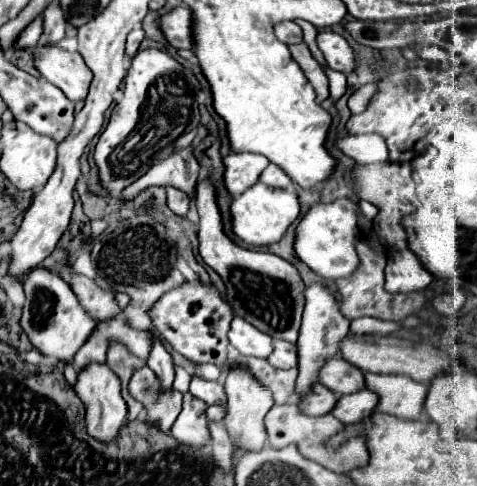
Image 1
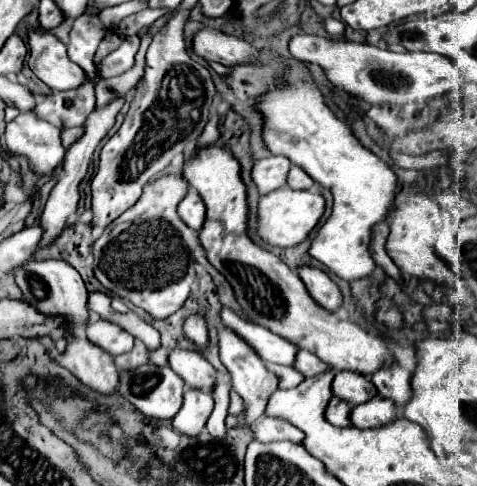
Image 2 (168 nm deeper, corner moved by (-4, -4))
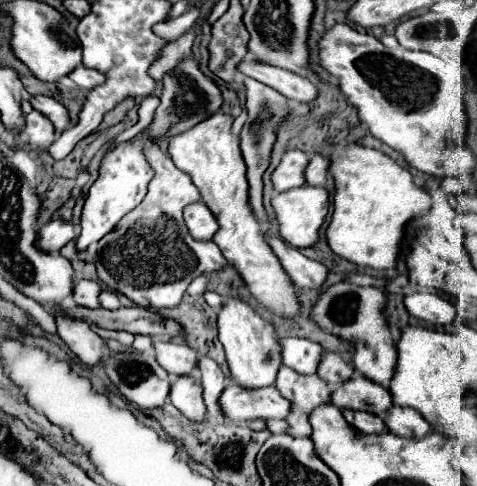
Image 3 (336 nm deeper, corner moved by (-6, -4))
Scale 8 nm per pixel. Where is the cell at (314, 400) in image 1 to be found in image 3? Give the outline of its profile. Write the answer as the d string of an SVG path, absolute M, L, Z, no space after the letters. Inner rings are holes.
M341 410L341 412L343 412L343 418L363 434L379 434L385 430L383 420L377 418L375 414L359 412L359 410Z

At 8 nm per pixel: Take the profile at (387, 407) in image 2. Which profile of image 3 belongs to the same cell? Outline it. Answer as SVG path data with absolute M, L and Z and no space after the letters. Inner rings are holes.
M391 406L383 416L385 428L397 436L425 436L431 426L419 416L419 412L407 406Z

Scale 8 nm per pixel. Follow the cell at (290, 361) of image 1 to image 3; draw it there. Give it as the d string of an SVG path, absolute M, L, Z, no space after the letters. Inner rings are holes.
M323 350L321 362L317 366L317 376L323 378L331 392L334 392L345 382L351 378L351 366L347 364L347 360L341 354L335 354L331 350Z

